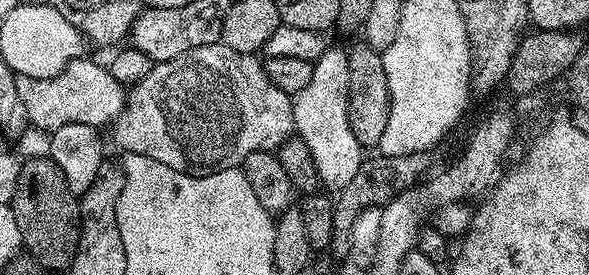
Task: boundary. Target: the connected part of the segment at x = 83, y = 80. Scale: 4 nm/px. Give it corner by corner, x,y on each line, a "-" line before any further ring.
83,56
64,72
51,78
16,77
16,88
20,92
20,100
24,103
27,123
31,127
39,126
45,132
53,132
64,128
64,124
88,124
99,128
109,127
111,123
122,117
128,97
124,87
111,76
109,69
89,56

